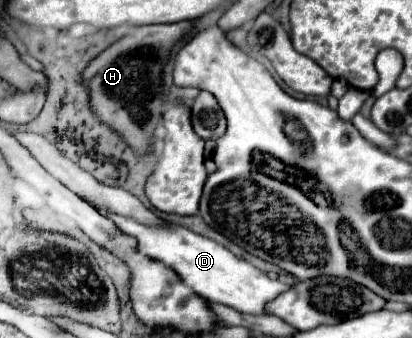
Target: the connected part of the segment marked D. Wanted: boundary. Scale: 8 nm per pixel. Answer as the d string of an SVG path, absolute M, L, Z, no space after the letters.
M98 209L98 213L102 213L106 219L112 219L112 223L116 225L116 229L120 233L134 237L140 253L174 269L176 275L184 283L188 283L188 287L194 289L194 293L198 293L200 297L204 297L208 301L216 301L216 303L234 307L242 313L260 315L260 313L264 313L264 305L268 301L272 301L276 295L280 295L280 291L288 289L284 283L270 279L266 273L256 269L248 261L236 257L232 251L228 251L220 243L216 243L208 237L202 237L186 227L180 227L174 223L140 225L140 221L136 221L134 217L120 217L118 213L112 213L110 209Z

